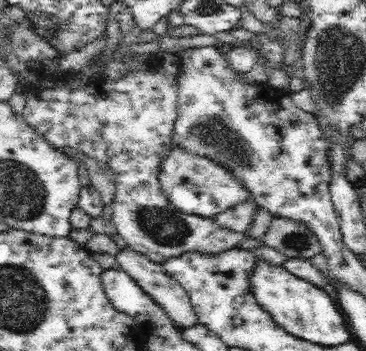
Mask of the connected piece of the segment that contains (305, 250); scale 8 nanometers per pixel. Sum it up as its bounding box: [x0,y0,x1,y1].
[263,216,321,259]

